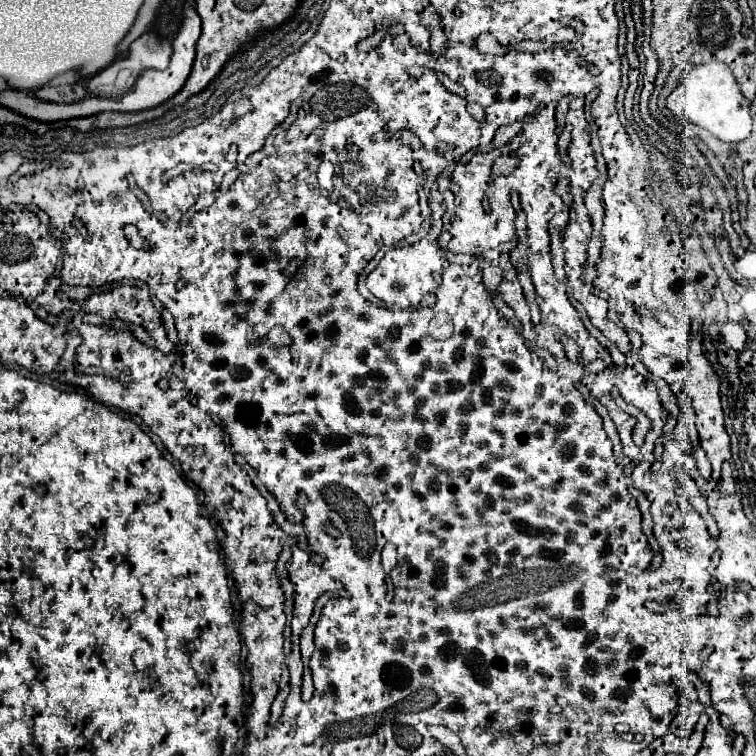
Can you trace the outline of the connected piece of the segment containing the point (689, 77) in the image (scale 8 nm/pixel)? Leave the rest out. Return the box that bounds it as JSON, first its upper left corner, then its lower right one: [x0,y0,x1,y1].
[666,61,752,143]

